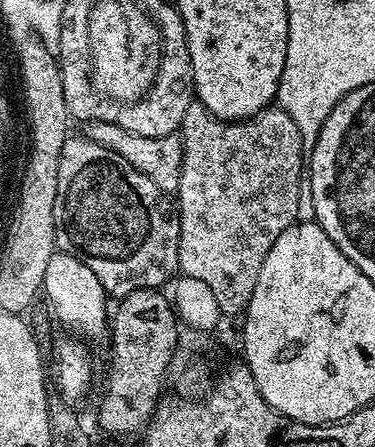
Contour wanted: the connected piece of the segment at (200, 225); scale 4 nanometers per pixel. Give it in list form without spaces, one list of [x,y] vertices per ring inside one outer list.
[[[194,102],[182,118],[178,135],[184,147],[178,193],[180,272],[210,286],[214,298],[218,298],[221,317],[243,317],[270,246],[274,246],[282,230],[297,223],[300,214],[298,194],[306,180],[306,149],[300,141],[298,126],[279,106],[263,108],[249,120],[230,121],[220,120],[206,106]]]

